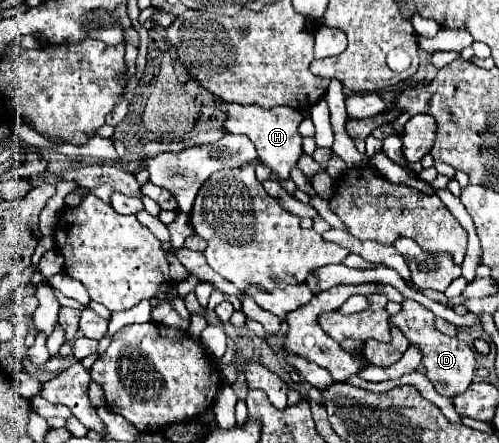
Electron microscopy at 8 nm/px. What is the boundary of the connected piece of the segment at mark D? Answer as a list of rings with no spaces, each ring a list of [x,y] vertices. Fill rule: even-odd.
[[[406,299],[402,301],[402,311],[390,317],[390,325],[398,327],[404,333],[404,337],[410,341],[410,345],[416,345],[420,349],[424,375],[430,379],[430,383],[436,387],[440,395],[454,397],[458,393],[464,393],[470,387],[474,373],[476,373],[476,353],[464,341],[440,333],[434,327],[432,311],[428,311],[416,301]]]

